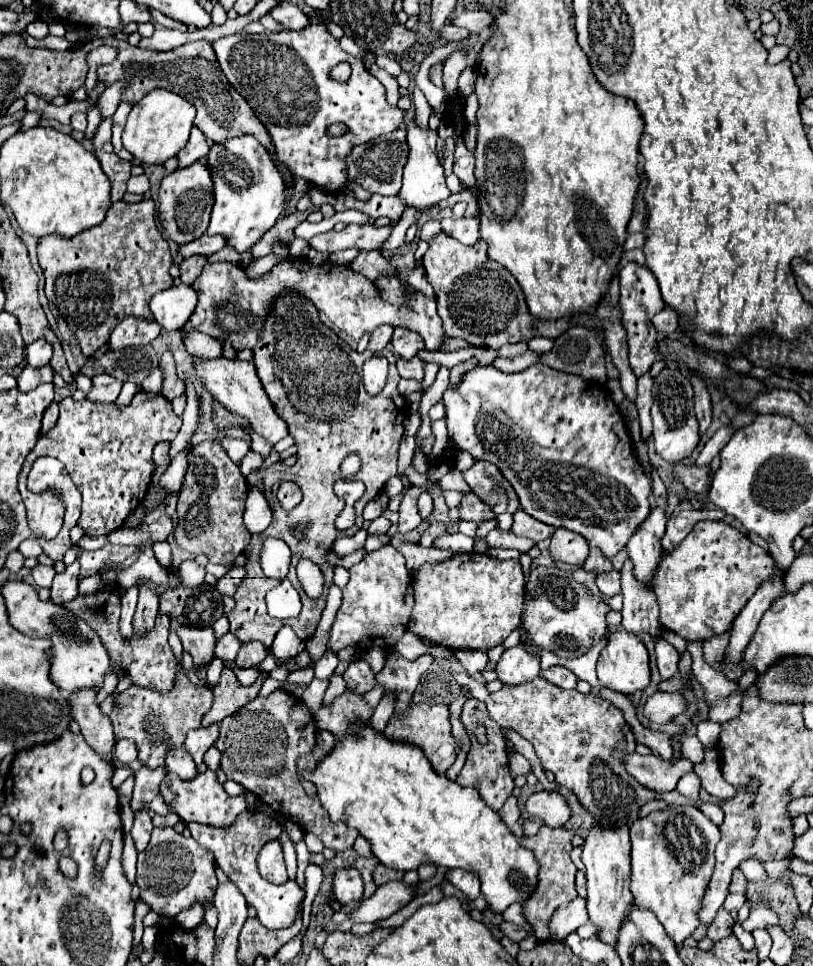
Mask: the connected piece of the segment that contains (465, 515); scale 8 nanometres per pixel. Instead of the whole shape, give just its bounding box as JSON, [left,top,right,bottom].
[459,492,495,522]

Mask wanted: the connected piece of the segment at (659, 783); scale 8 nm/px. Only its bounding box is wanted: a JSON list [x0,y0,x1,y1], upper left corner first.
[625,752,693,792]

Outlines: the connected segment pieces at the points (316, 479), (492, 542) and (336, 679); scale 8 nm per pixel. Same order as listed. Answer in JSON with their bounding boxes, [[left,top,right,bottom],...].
[[227,292,409,648],[485,528,535,552],[325,674,347,704]]

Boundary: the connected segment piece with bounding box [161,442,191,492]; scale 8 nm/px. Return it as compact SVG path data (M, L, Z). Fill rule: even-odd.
M187 442L187 446L173 458L169 468L161 476L161 486L165 486L169 492L179 490L181 484L183 484L183 476L185 476L185 470L187 470L187 452L189 452L189 448L191 448L191 442Z

